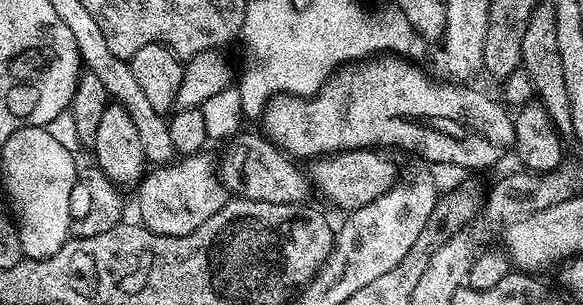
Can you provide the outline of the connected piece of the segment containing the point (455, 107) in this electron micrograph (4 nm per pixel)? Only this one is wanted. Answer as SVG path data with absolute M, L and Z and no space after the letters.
M373 55L367 59L353 61L337 69L314 97L296 97L292 94L275 95L265 106L260 119L260 123L263 123L265 129L263 129L263 132L269 140L279 145L284 152L298 159L301 159L300 157L311 159L324 156L327 153L341 153L347 149L376 149L377 147L388 147L384 145L397 145L400 149L413 149L418 156L425 157L426 160L432 161L431 163L454 163L463 169L475 171L475 169L488 169L491 165L498 164L507 153L511 154L513 152L516 143L516 135L512 126L514 117L497 98L496 102L494 98L487 97L486 94L479 93L476 89L468 89L472 87L467 84L449 83L443 79L433 79L425 70L424 73L418 66L403 61L400 55Z

